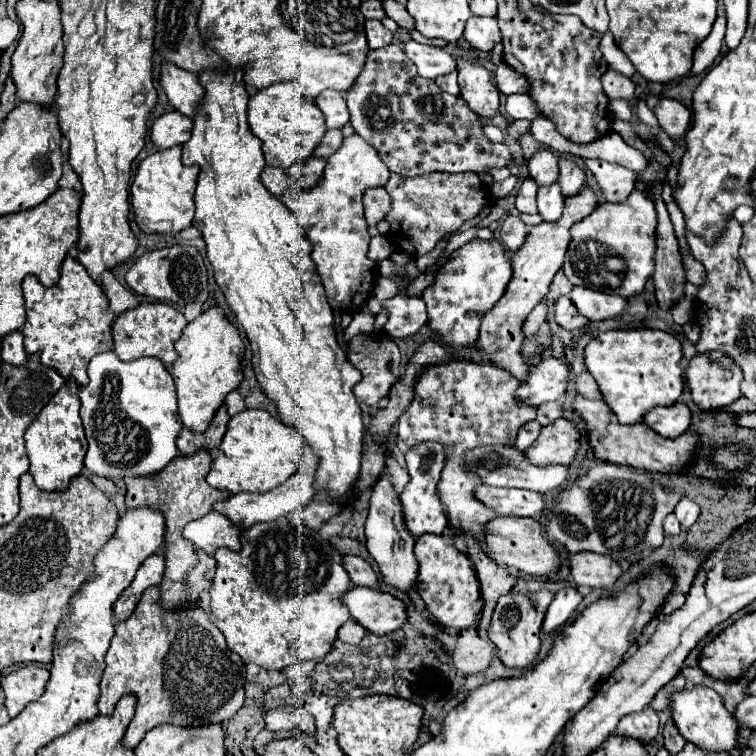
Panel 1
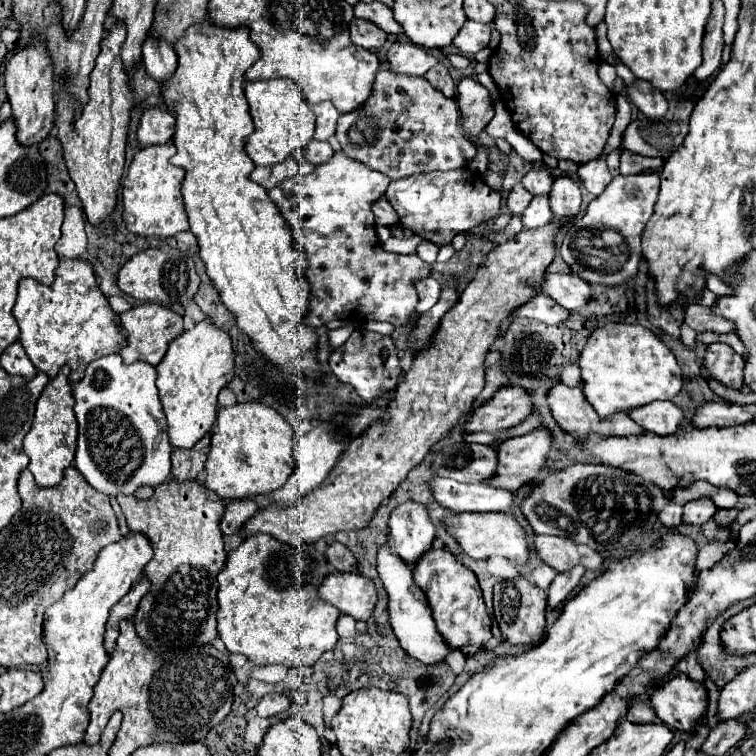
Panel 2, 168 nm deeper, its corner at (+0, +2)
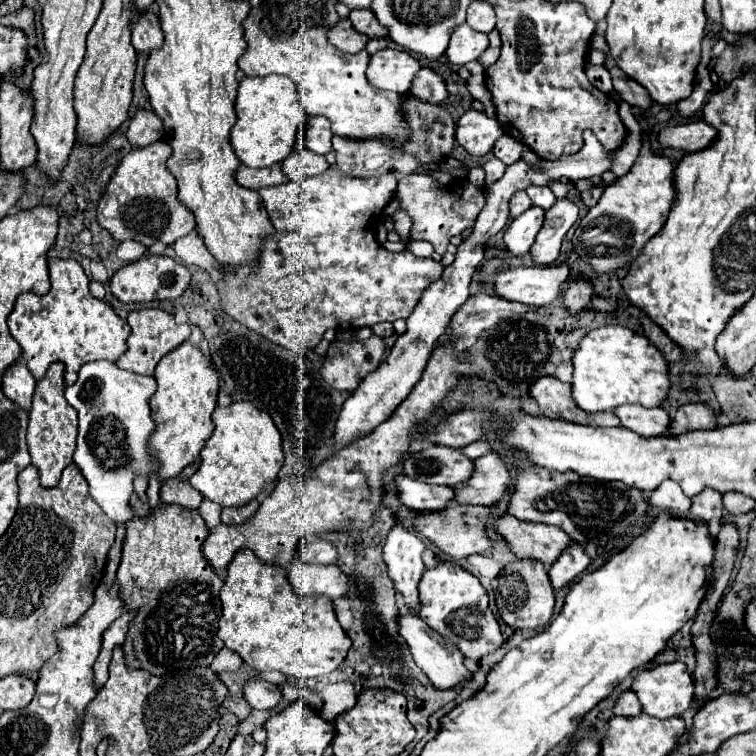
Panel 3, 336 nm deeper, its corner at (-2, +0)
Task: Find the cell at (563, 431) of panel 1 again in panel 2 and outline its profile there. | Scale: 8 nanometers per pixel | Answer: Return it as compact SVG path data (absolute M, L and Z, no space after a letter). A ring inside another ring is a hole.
M540 426L524 436L502 442L500 468L490 486L504 486L506 490L518 490L524 484L532 484L546 468L548 452L552 446L552 432Z

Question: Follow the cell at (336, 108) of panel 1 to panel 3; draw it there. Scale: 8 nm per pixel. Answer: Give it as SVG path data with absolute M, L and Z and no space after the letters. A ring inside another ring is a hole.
M324 116L308 118L308 122L304 124L304 146L306 146L306 150L324 156L332 150L330 140L332 140L330 122L326 122Z

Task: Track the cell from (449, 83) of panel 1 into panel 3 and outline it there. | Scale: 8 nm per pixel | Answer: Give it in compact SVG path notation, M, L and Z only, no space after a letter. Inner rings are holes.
M422 68L416 72L412 86L410 86L410 94L416 100L428 102L428 104L440 104L448 98L448 90L444 80L430 68Z

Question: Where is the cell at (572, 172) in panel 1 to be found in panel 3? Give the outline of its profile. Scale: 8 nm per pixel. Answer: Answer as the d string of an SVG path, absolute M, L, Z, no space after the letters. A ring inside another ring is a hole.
M568 198L558 200L550 210L546 210L544 226L540 228L530 248L534 264L550 266L558 260L562 240L570 230L570 226L576 222L576 218L578 218L578 206Z

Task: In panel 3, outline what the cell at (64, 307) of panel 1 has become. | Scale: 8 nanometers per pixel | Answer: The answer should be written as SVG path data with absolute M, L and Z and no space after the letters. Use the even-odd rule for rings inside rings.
M50 260L48 272L50 292L46 296L36 296L32 292L20 294L8 316L8 326L22 348L24 364L36 380L46 374L46 368L52 362L64 362L66 384L74 384L82 364L92 360L116 362L126 352L130 326L106 302L90 296L90 280L76 260Z

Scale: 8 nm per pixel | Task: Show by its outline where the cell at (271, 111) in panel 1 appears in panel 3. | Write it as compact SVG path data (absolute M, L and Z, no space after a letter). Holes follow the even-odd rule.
M270 74L266 78L242 78L234 104L236 124L230 130L230 144L236 158L248 168L268 168L290 156L298 140L298 130L306 122L300 105L296 84L286 76Z

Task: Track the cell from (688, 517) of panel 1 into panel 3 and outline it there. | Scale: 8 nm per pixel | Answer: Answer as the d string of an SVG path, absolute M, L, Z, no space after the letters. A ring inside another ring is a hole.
M706 488L704 492L700 492L692 498L692 508L690 508L692 518L708 522L712 518L722 518L722 514L724 514L724 508L722 508L722 494L720 492Z

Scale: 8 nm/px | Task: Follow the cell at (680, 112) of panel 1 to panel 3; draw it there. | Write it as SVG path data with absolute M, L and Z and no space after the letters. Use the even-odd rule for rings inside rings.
M606 66L606 70L610 72L612 76L612 86L614 86L614 92L620 96L620 100L628 102L630 106L636 106L636 108L650 108L652 100L646 96L646 90L636 82L636 80L630 80L620 68L616 66Z

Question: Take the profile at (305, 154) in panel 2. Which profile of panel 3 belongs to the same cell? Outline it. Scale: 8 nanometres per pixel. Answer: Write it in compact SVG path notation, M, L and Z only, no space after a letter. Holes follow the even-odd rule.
M294 152L282 162L282 172L292 182L300 182L310 176L318 176L318 174L326 172L328 168L330 168L330 164L326 162L326 158L314 156L312 152Z

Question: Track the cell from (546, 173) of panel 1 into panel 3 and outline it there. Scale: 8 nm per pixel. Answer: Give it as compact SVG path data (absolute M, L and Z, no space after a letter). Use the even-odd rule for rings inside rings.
M530 186L526 190L526 194L530 196L532 204L538 206L538 208L542 208L542 210L552 208L554 202L556 202L556 198L554 198L554 194L552 194L552 190L548 186Z

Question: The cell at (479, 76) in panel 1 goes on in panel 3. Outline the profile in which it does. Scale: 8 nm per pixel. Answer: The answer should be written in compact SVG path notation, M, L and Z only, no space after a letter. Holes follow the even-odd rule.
M472 108L456 122L456 142L472 156L486 156L502 134L504 132L498 128L496 120Z

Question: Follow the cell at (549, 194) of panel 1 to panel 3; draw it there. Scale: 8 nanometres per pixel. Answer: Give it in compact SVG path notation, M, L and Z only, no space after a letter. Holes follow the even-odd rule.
M534 206L526 214L514 218L504 232L506 250L514 256L524 256L534 244L534 238L542 228L542 222L544 222L544 210Z

